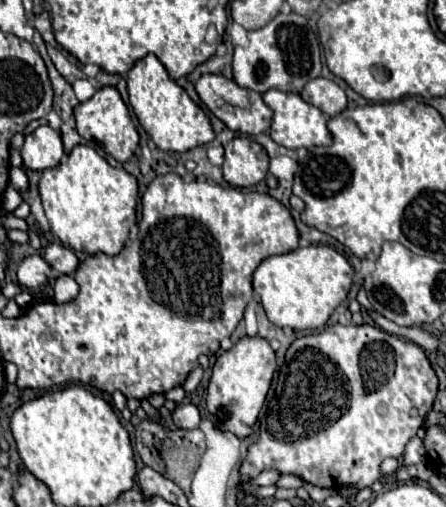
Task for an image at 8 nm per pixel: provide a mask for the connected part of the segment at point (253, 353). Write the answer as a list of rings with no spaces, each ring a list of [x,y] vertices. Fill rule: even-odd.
[[[243,337],[235,343],[233,349],[223,353],[215,365],[213,375],[207,385],[207,413],[205,417],[213,421],[223,431],[231,431],[239,439],[245,439],[253,433],[259,411],[265,403],[267,391],[271,387],[271,377],[275,373],[275,351],[261,337]]]

